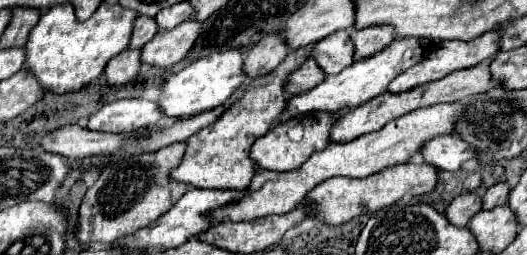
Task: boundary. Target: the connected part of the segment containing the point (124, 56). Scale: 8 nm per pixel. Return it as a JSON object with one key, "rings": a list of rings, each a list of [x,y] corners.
{"rings":[[[123,50],[115,58],[111,58],[103,70],[105,80],[109,86],[125,86],[129,84],[139,72],[139,52],[141,50]]]}

